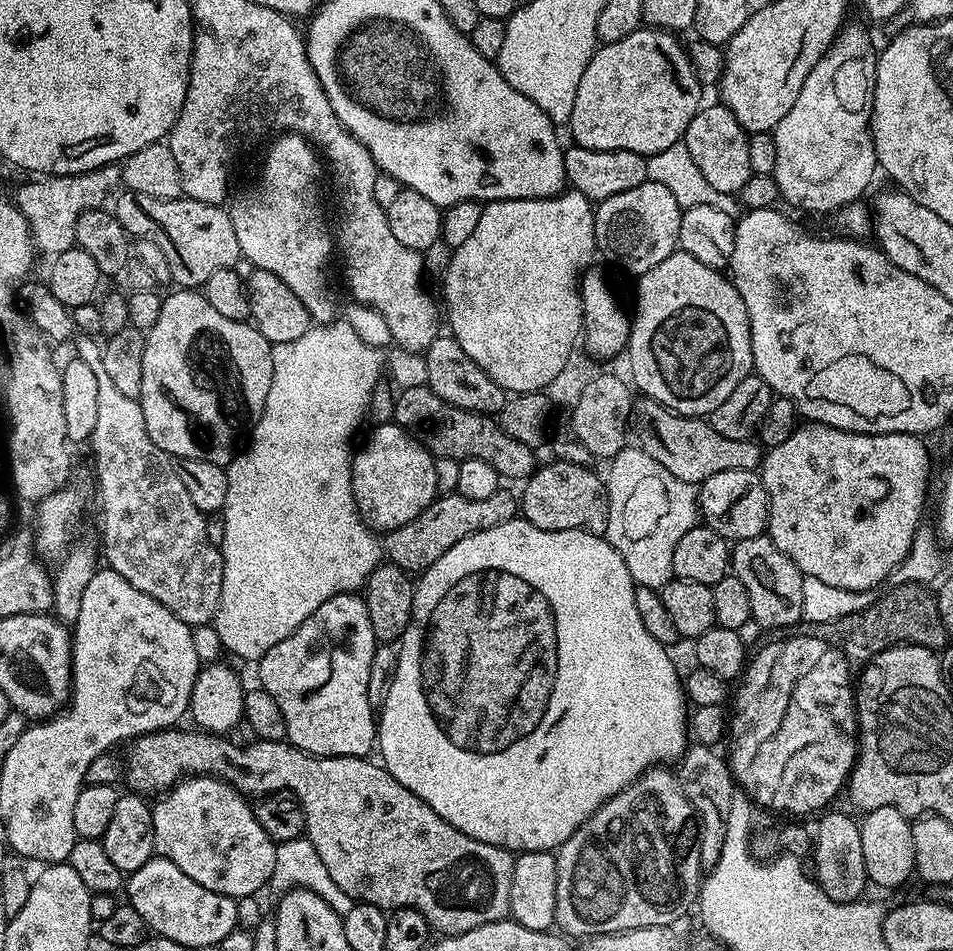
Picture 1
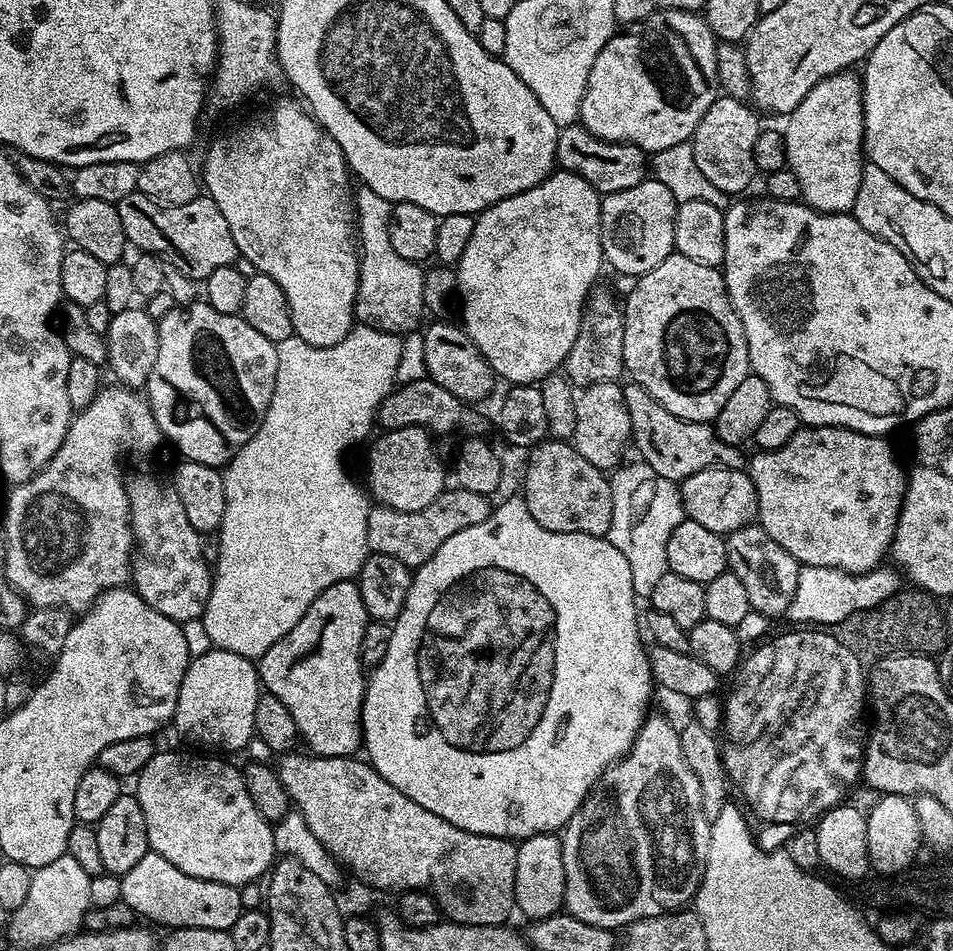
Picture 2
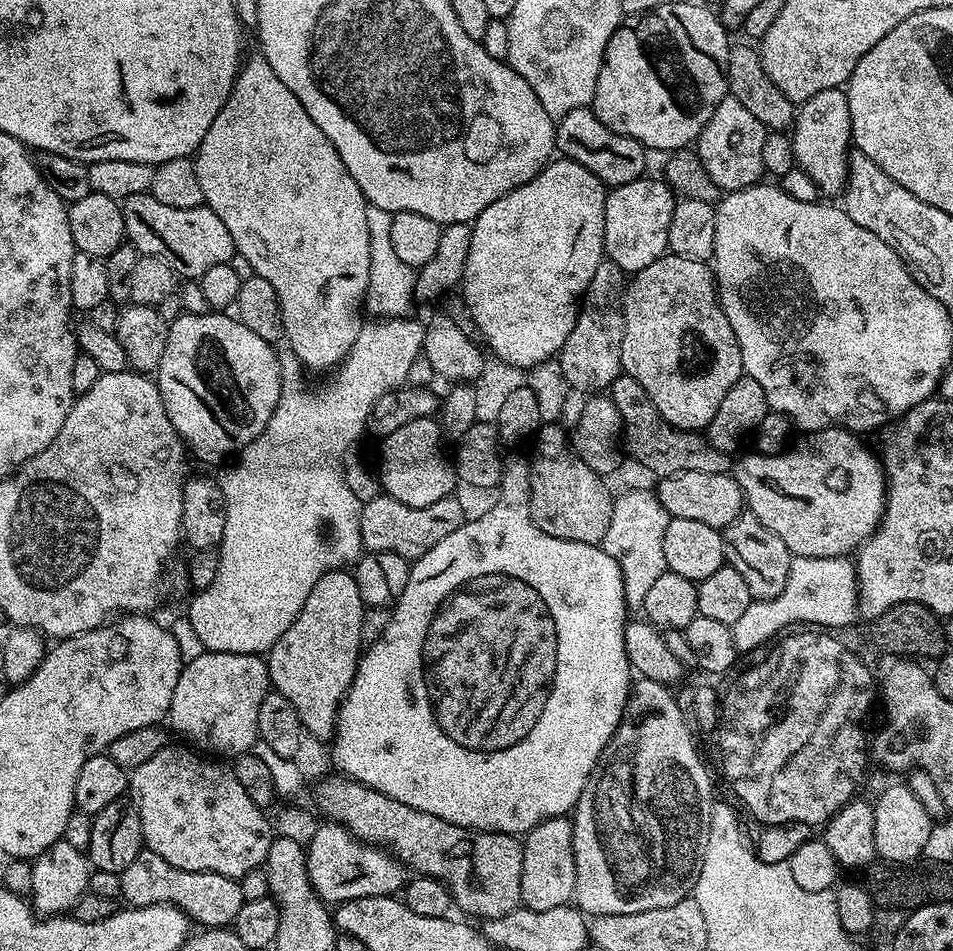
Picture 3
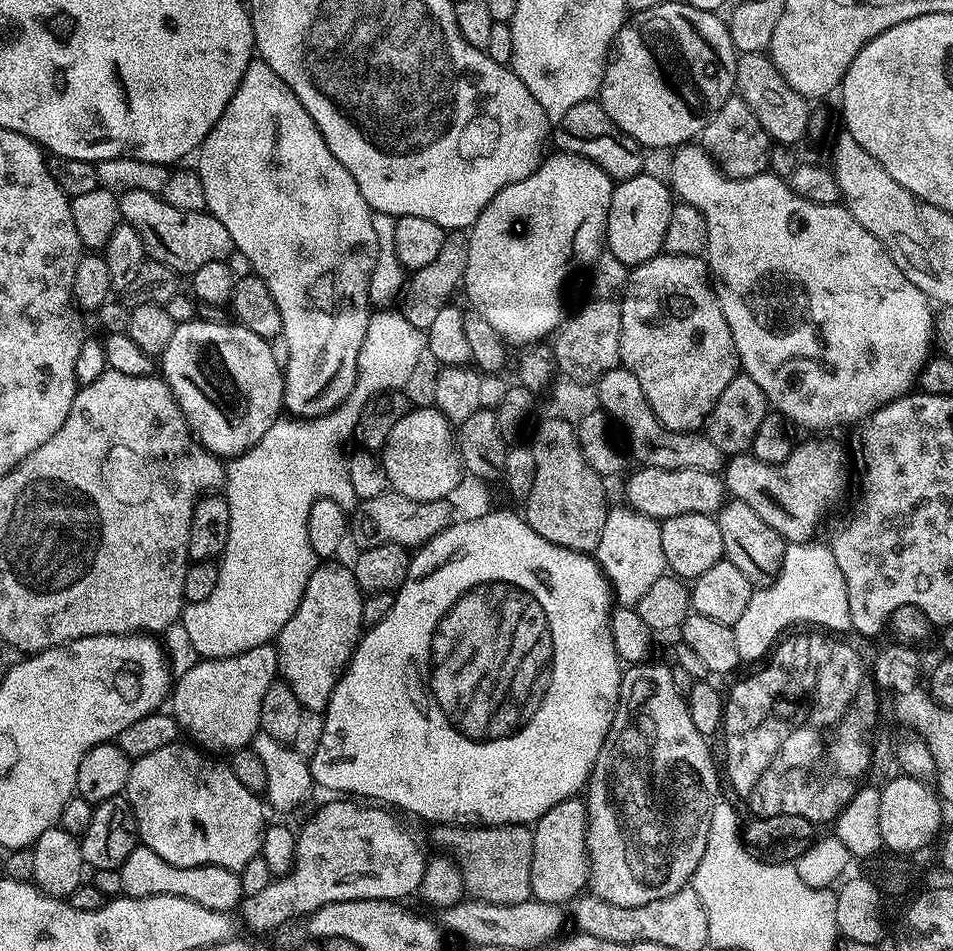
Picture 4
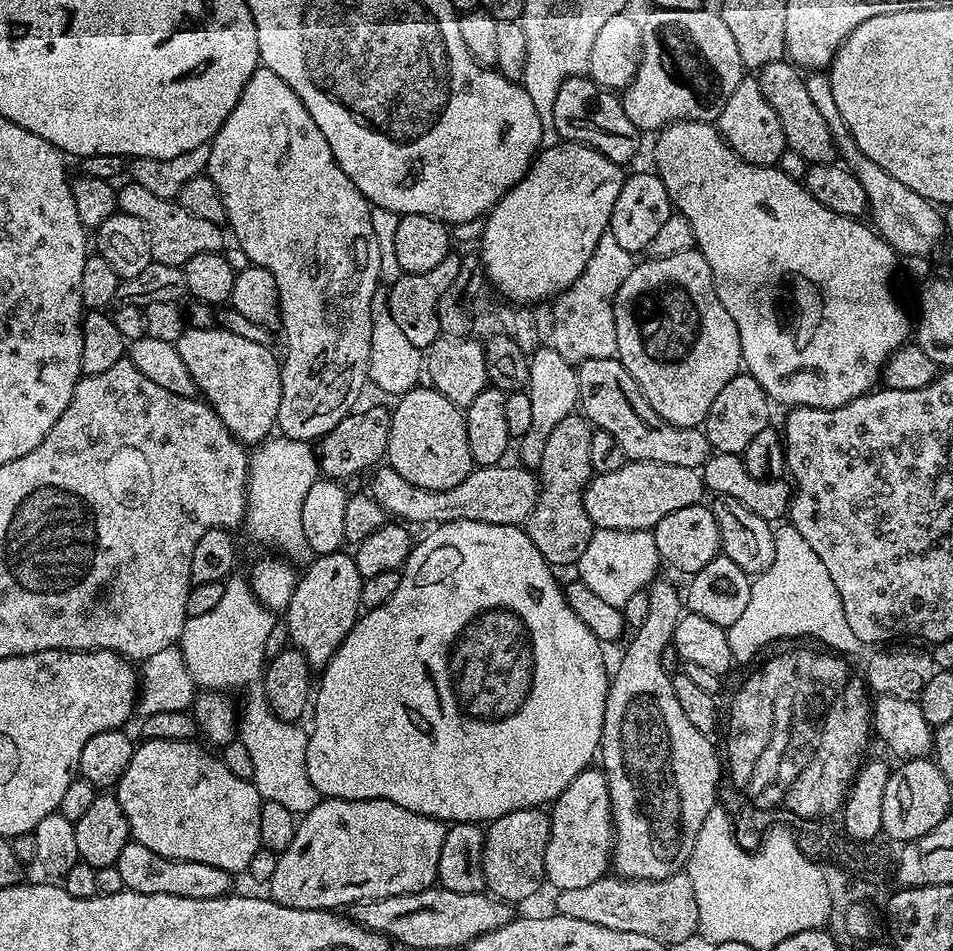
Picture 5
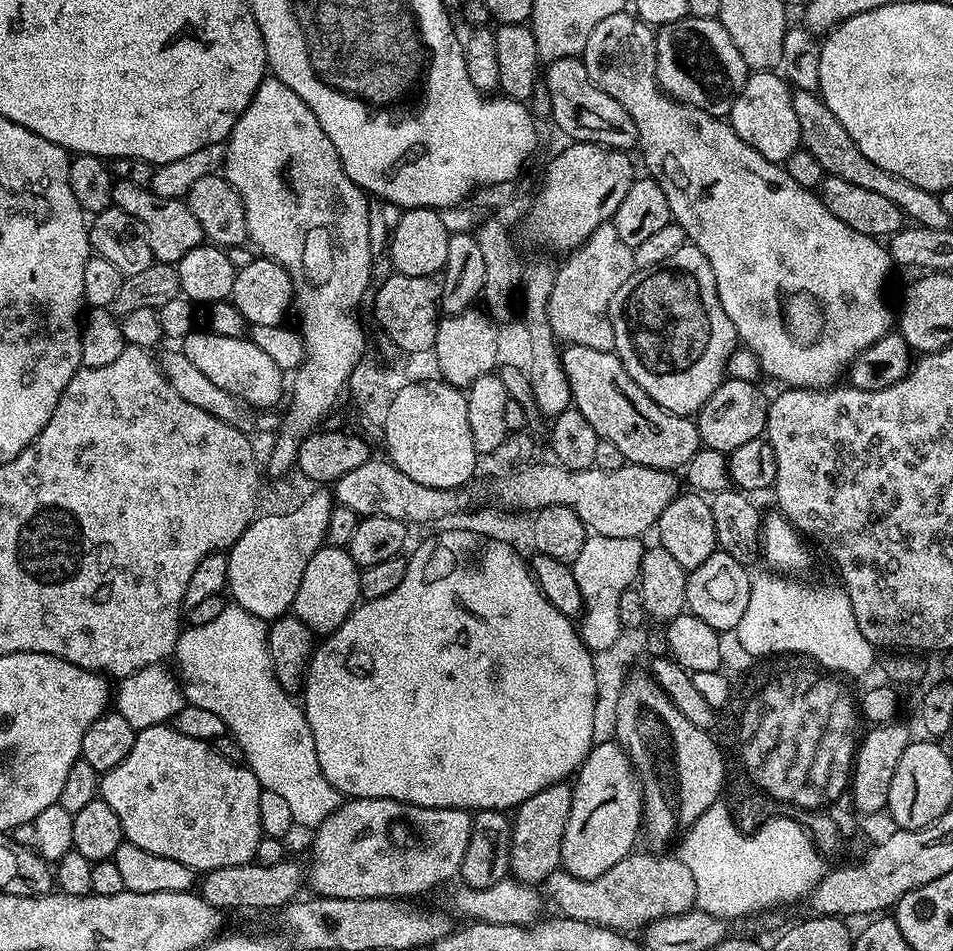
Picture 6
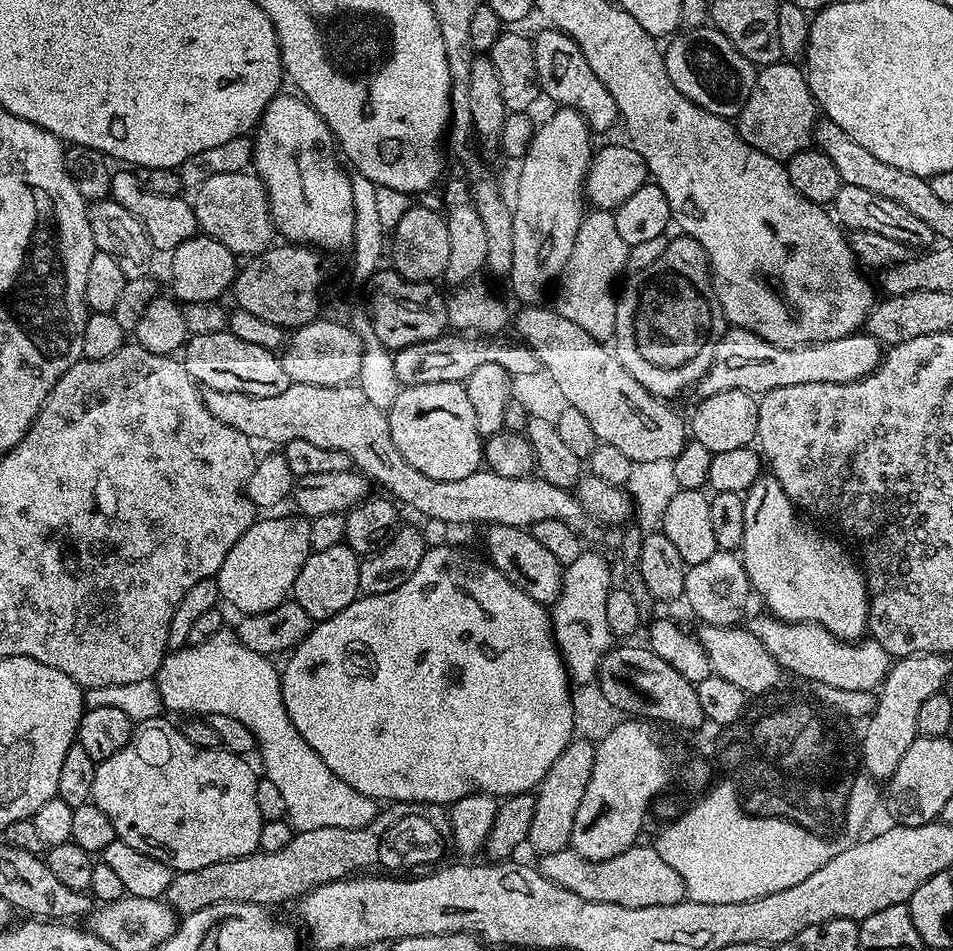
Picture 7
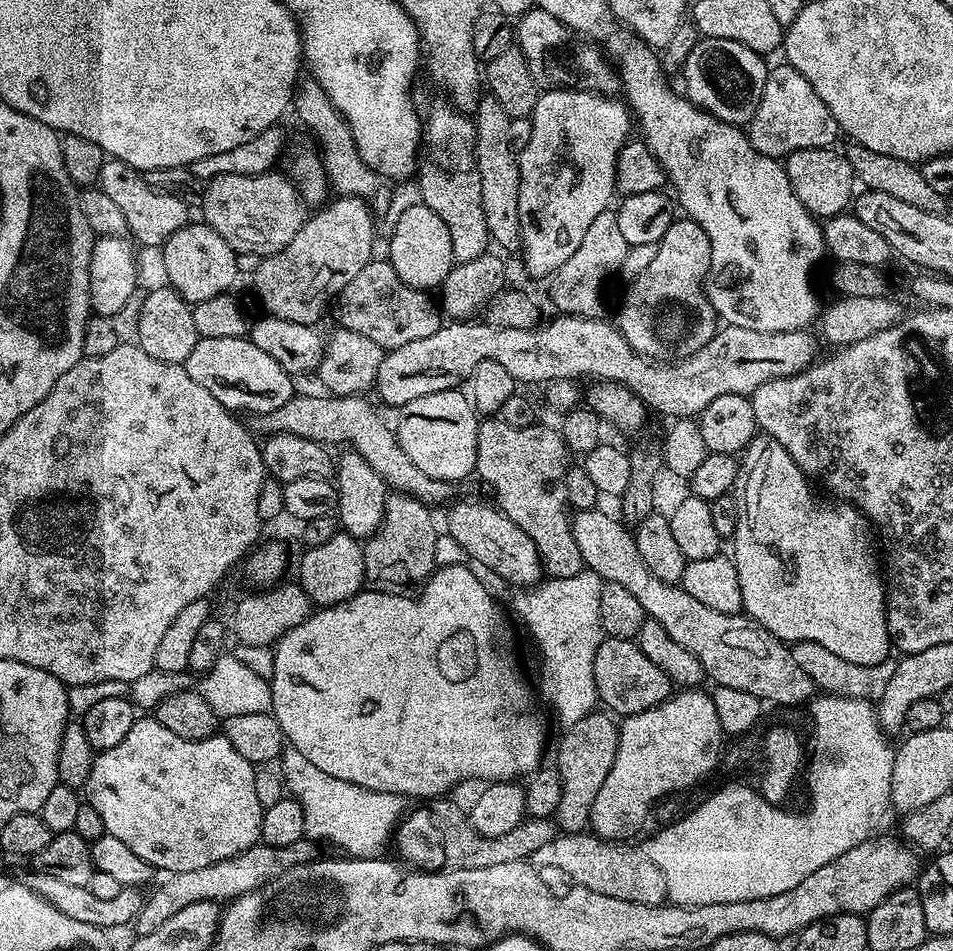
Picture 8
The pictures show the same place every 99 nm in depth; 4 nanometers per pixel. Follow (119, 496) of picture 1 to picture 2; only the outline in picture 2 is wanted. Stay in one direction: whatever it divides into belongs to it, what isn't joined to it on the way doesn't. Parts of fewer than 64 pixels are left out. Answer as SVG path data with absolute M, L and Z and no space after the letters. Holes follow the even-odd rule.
M136 476L127 481L129 524L132 528L134 553L130 580L133 589L154 610L165 614L172 621L183 624L190 619L201 619L205 604L212 589L213 573L211 567L202 558L201 533L198 533L187 521L181 500L166 486L160 486L150 476Z

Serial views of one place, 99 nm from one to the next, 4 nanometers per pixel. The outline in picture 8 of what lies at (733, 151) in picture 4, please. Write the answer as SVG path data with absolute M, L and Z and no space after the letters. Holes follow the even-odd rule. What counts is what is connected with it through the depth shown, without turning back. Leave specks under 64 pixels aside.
M780 62L777 68L769 67L766 86L762 86L762 98L758 102L758 110L754 110L751 120L746 125L746 131L748 141L754 146L754 150L777 158L786 158L794 150L833 147L837 143L835 140L841 139L842 136L838 122L834 114L830 114L826 102L818 98L814 86L810 86L810 82L806 82L806 78L802 78L802 74L798 74L798 70L794 70L787 62Z

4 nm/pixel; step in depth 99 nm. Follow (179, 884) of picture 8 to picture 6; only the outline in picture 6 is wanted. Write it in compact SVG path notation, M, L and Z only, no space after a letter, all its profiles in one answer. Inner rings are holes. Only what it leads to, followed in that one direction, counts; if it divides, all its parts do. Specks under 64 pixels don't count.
M285 858L272 866L262 866L253 862L242 866L220 867L203 875L198 890L208 904L221 910L227 911L232 908L278 910L297 897L301 882L302 872L299 866L292 858Z

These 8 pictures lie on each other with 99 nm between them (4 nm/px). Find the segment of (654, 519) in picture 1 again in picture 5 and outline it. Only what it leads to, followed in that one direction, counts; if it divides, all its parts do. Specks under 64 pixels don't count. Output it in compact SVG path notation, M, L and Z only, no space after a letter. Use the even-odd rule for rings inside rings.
M596 528L592 533L586 550L582 550L582 558L578 561L578 578L602 602L610 602L610 606L623 609L626 602L634 594L645 591L657 577L656 570L662 566L658 546L648 530L610 530Z

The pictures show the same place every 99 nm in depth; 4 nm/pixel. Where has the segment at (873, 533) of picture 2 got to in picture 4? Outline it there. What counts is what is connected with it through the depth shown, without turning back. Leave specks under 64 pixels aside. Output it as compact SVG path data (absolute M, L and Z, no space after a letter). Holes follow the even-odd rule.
M818 440L797 443L790 458L781 464L767 464L757 456L727 457L722 469L722 479L727 495L746 502L766 526L774 526L786 542L802 544L813 539L812 508L824 508L842 488L844 460L830 444Z

